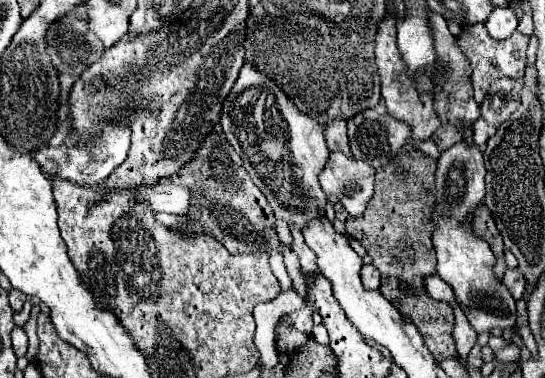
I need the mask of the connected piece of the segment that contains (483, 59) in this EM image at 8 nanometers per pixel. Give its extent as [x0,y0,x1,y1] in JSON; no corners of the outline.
[457,24,529,104]

